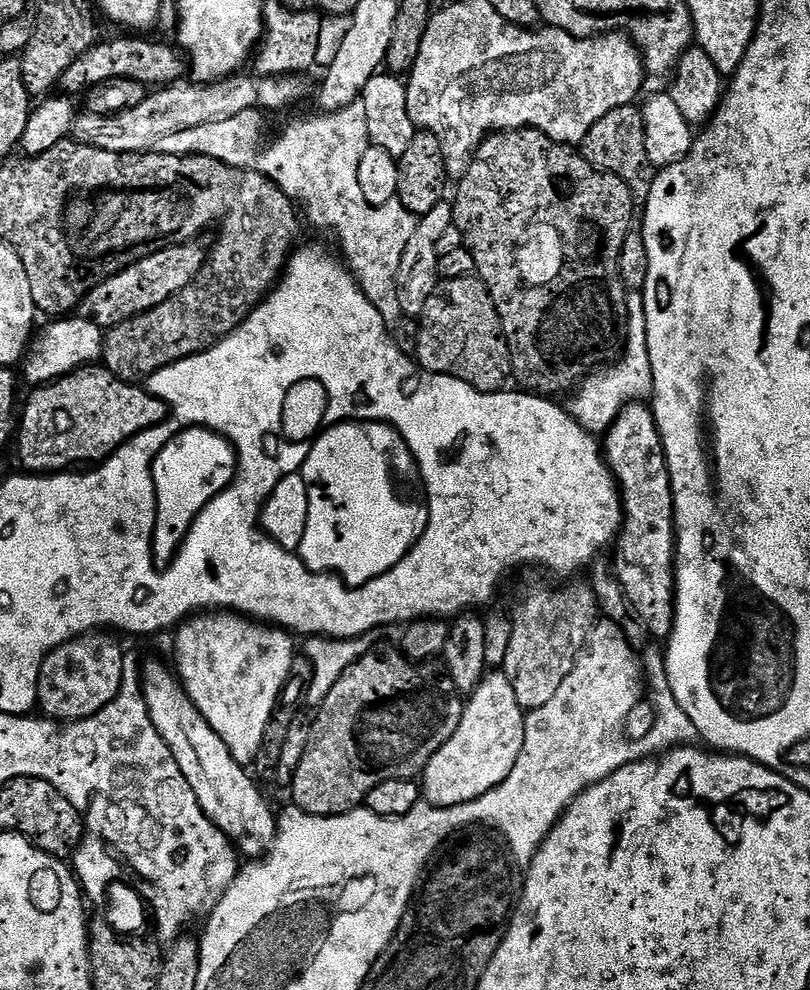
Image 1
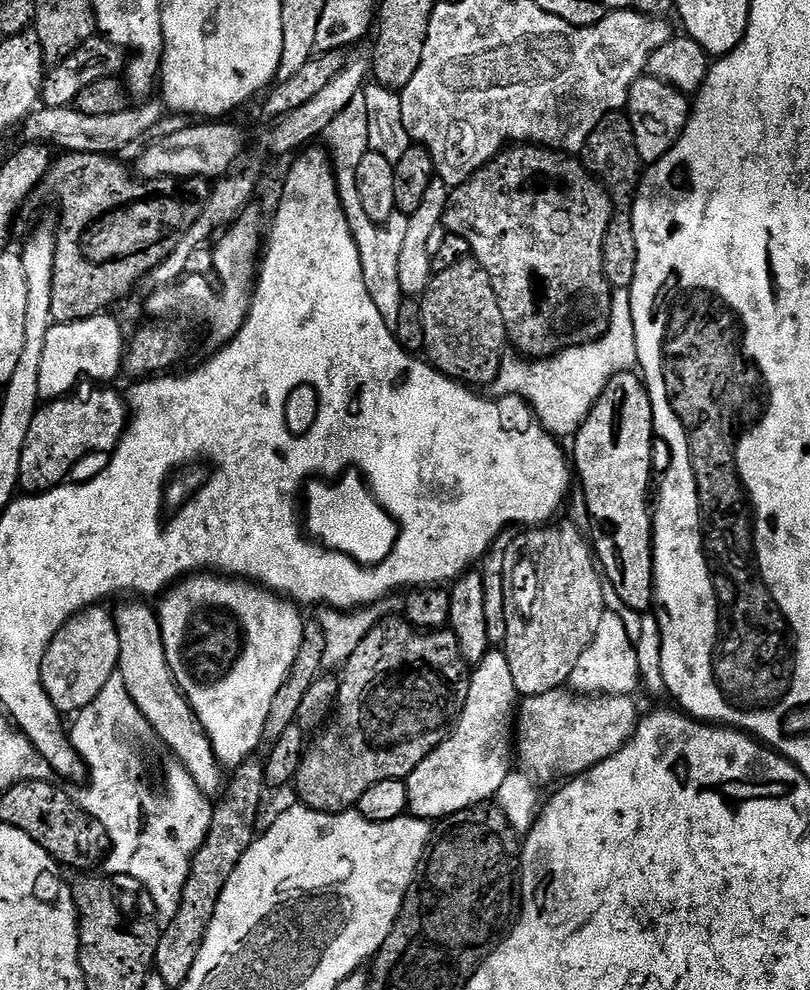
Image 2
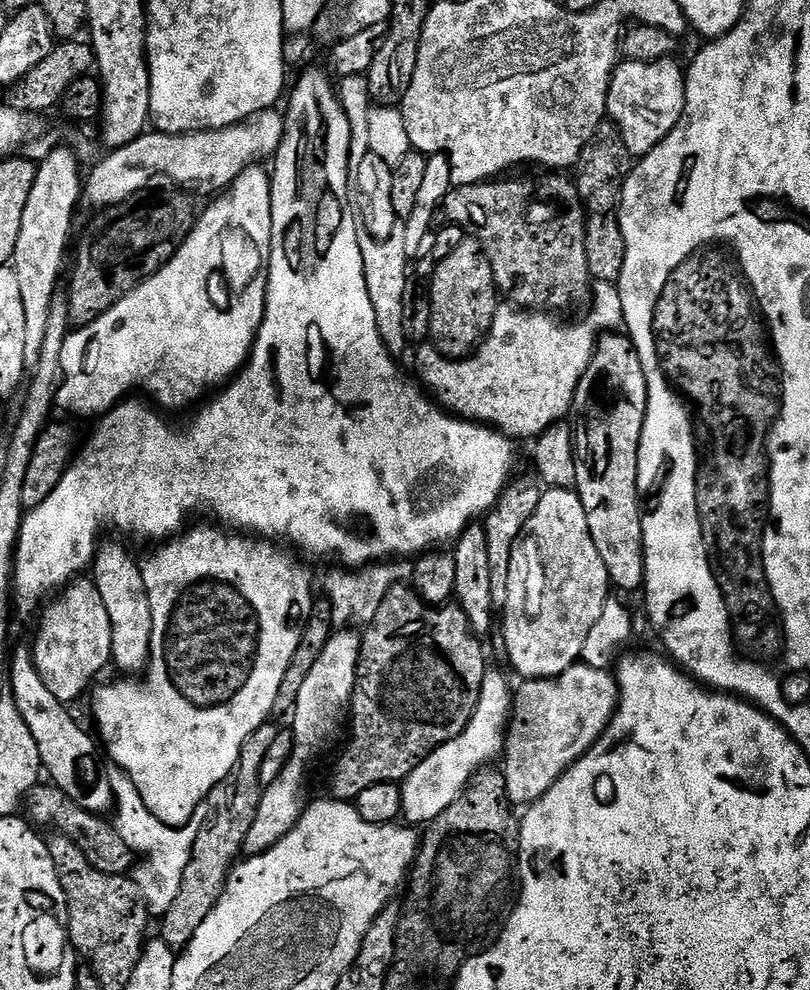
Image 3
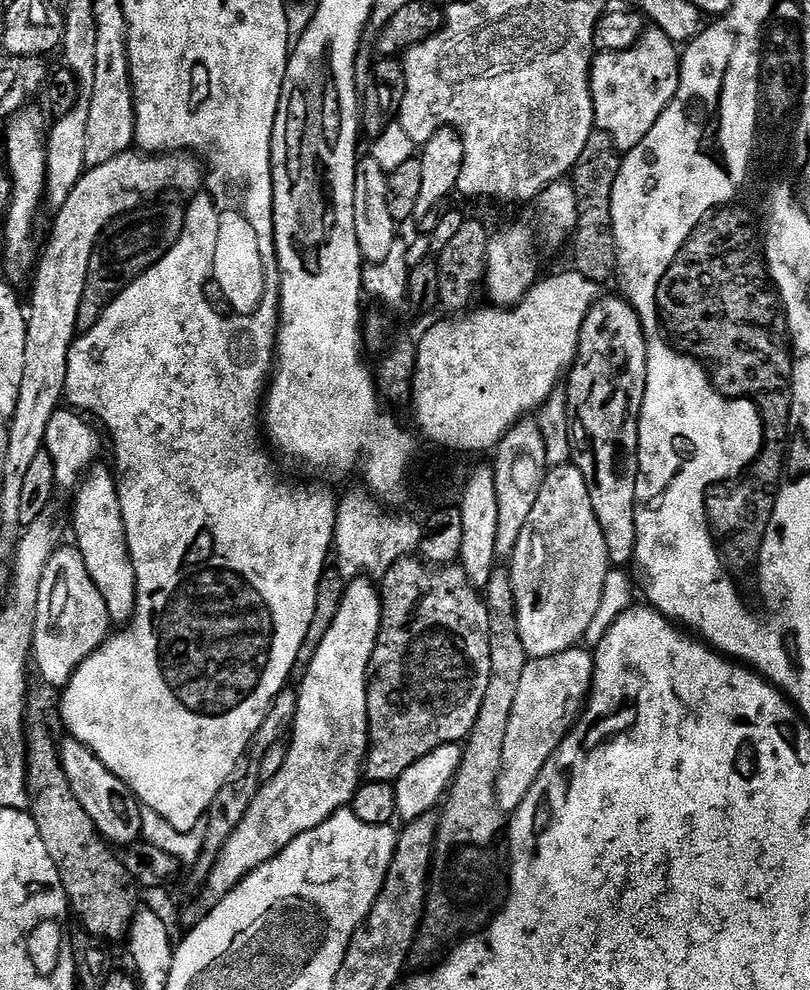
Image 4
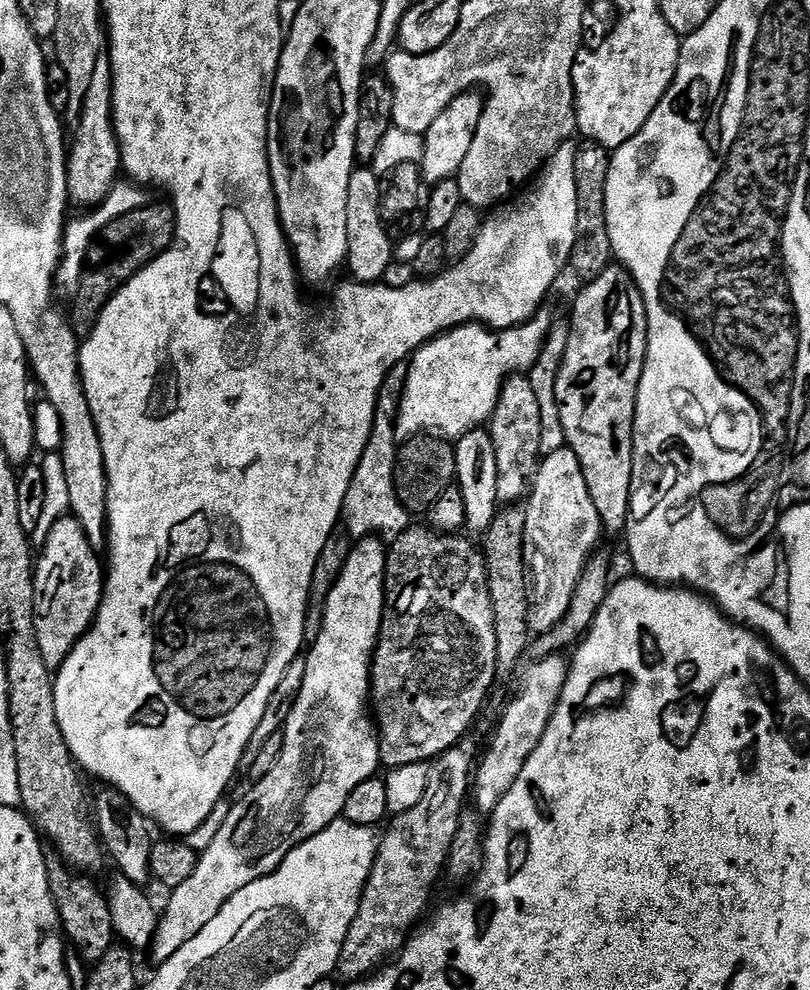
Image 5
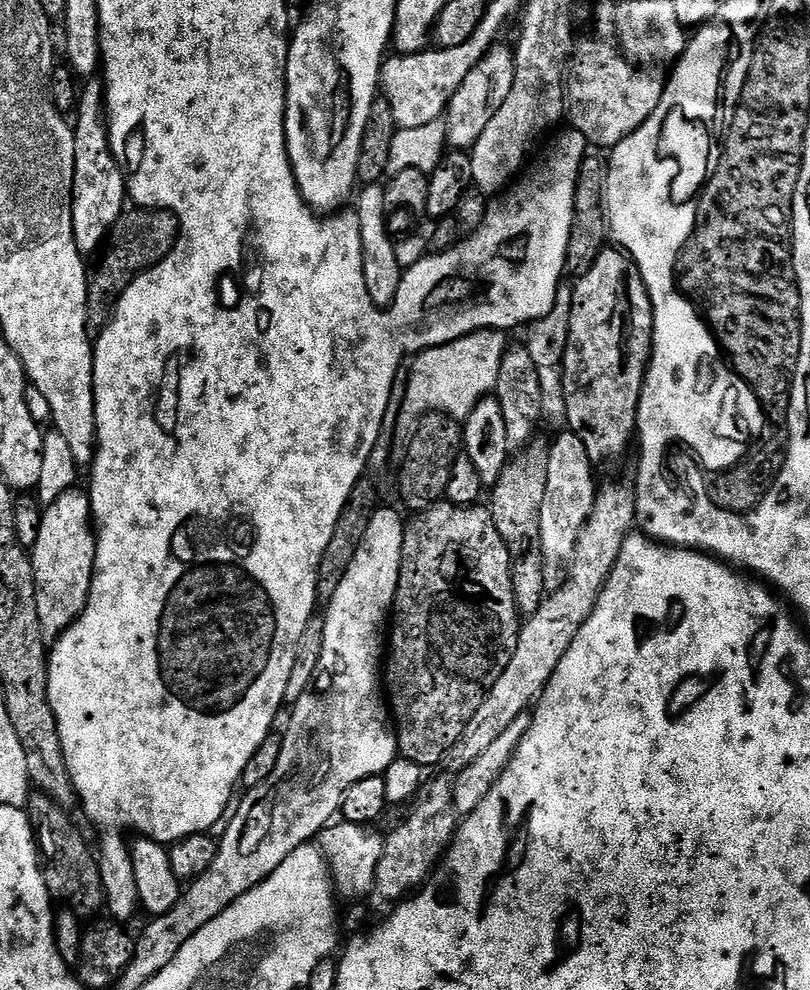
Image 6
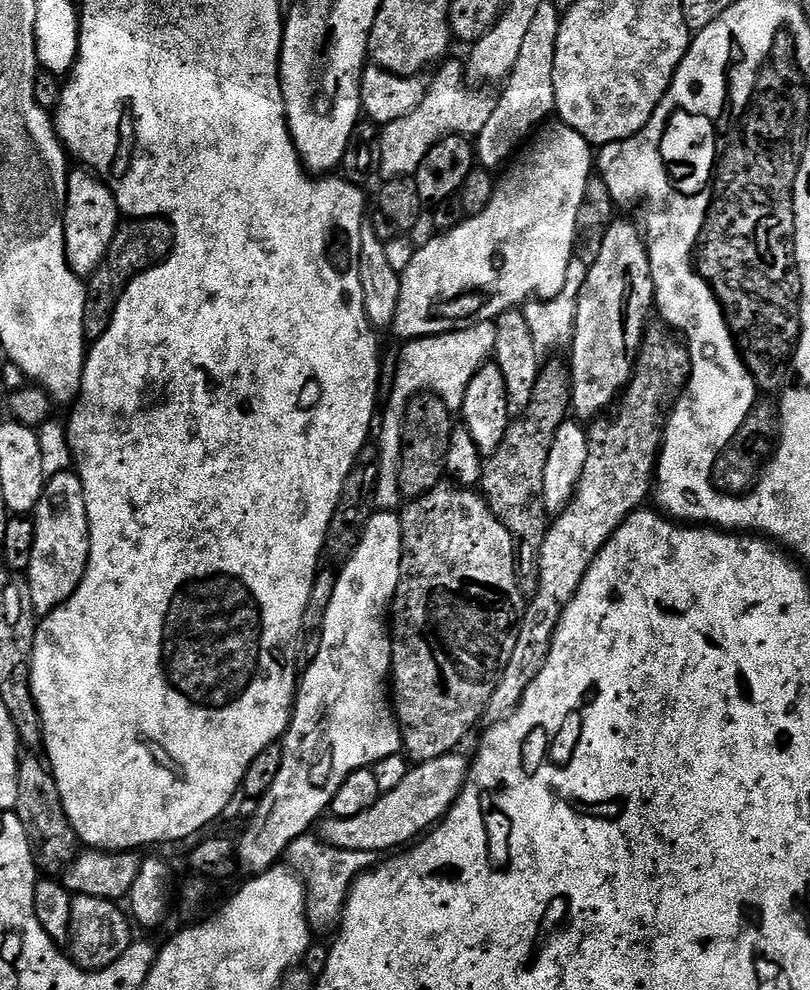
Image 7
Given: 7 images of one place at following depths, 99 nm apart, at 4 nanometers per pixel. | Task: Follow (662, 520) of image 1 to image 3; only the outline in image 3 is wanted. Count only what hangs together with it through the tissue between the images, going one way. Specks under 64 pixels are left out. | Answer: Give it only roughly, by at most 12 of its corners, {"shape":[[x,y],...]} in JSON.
{"shape":[[596,341],[576,391],[577,482],[613,585],[644,582],[638,450],[648,383]]}

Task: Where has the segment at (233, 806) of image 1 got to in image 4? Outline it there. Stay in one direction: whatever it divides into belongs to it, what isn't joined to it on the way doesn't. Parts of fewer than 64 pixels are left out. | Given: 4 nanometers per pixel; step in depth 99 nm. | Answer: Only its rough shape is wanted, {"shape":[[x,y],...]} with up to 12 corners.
{"shape":[[93,463],[72,504],[74,547],[113,625],[136,575],[113,469]]}

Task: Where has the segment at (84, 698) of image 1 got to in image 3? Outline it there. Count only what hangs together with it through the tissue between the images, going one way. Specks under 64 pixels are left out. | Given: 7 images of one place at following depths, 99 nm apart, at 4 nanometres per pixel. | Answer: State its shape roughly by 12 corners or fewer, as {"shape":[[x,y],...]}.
{"shape":[[95,579],[43,612],[34,647],[46,690],[68,706],[112,664]]}

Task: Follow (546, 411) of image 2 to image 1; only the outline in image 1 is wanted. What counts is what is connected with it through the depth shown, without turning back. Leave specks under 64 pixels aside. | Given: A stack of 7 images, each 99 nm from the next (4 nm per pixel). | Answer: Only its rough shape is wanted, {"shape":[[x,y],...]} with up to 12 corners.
{"shape":[[643,292],[628,294],[620,358],[575,389],[571,416],[607,432],[652,395]]}

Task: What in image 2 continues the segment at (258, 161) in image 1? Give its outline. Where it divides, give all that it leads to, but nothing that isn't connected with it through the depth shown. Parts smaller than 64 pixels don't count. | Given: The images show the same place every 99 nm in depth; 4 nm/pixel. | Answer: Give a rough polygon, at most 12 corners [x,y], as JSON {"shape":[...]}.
{"shape":[[363,91],[330,122],[327,151],[378,314],[396,329],[406,299],[398,257],[408,217],[381,226],[362,210]]}

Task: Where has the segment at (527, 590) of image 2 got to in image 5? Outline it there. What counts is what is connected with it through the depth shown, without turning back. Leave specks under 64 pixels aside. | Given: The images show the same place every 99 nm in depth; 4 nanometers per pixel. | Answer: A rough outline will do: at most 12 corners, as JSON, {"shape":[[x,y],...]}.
{"shape":[[571,448],[541,459],[524,513],[533,634],[566,618],[602,537]]}

